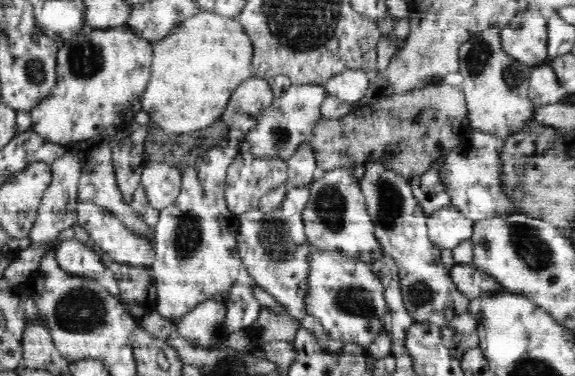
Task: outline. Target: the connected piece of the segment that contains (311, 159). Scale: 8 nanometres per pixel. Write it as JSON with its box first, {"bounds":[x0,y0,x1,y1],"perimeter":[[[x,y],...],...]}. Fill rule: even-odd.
{"bounds":[287,140,316,187],"perimeter":[[[308,140],[296,150],[294,155],[287,159],[287,182],[288,187],[303,186],[312,182],[312,174],[316,170],[316,157],[312,151],[312,144]]]}

